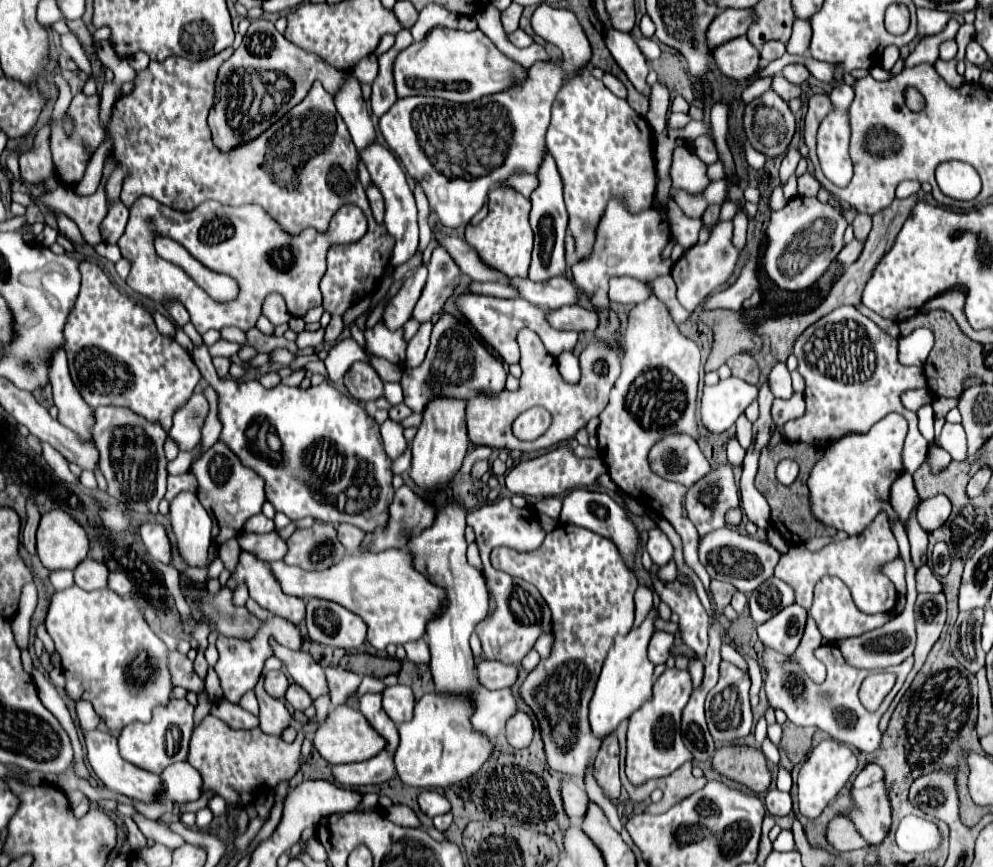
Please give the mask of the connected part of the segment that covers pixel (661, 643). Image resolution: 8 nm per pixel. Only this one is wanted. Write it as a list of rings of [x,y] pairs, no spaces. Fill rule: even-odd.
[[[656,632],[654,638],[650,640],[650,646],[648,646],[648,658],[654,664],[664,664],[670,658],[672,646],[674,646],[674,634]]]

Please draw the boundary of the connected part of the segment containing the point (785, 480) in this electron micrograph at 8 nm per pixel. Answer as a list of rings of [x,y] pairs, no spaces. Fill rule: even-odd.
[[[782,460],[782,462],[778,464],[776,476],[778,476],[778,480],[780,480],[782,484],[790,486],[790,484],[798,478],[798,464],[792,462],[792,460]]]

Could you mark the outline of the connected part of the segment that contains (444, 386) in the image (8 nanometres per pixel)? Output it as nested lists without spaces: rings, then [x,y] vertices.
[[[442,314],[440,320],[434,324],[432,328],[432,336],[430,336],[430,348],[426,352],[424,362],[418,368],[408,368],[404,370],[404,382],[400,380],[402,388],[404,388],[404,404],[408,408],[412,408],[412,412],[424,412],[424,408],[428,406],[430,400],[434,400],[436,396],[444,396],[444,398],[456,398],[456,400],[470,400],[478,394],[490,394],[496,396],[504,390],[504,380],[506,380],[506,370],[502,368],[502,362],[498,362],[484,344],[480,344],[472,334],[466,322],[458,320],[452,314]]]

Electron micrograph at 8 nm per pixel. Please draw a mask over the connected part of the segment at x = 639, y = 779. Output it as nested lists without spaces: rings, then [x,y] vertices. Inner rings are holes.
[[[668,668],[654,682],[652,698],[630,716],[628,726],[628,754],[626,754],[626,776],[634,786],[640,786],[654,778],[670,776],[680,764],[692,758],[680,736],[682,710],[692,694],[692,678],[688,670]]]

